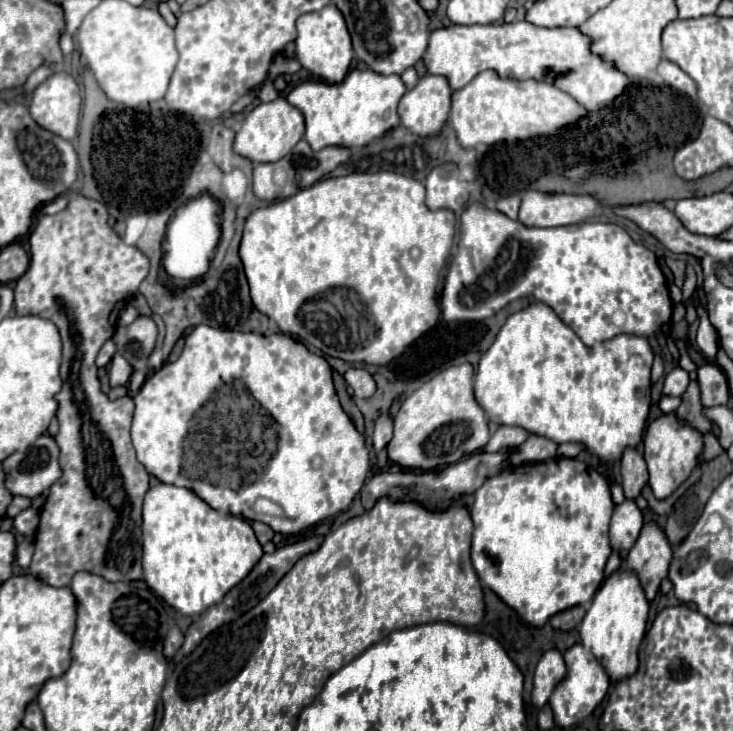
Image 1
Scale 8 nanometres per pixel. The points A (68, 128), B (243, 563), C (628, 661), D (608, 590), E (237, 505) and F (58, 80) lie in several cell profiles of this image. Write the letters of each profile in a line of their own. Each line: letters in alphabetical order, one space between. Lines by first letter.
A F
B
C D
E

